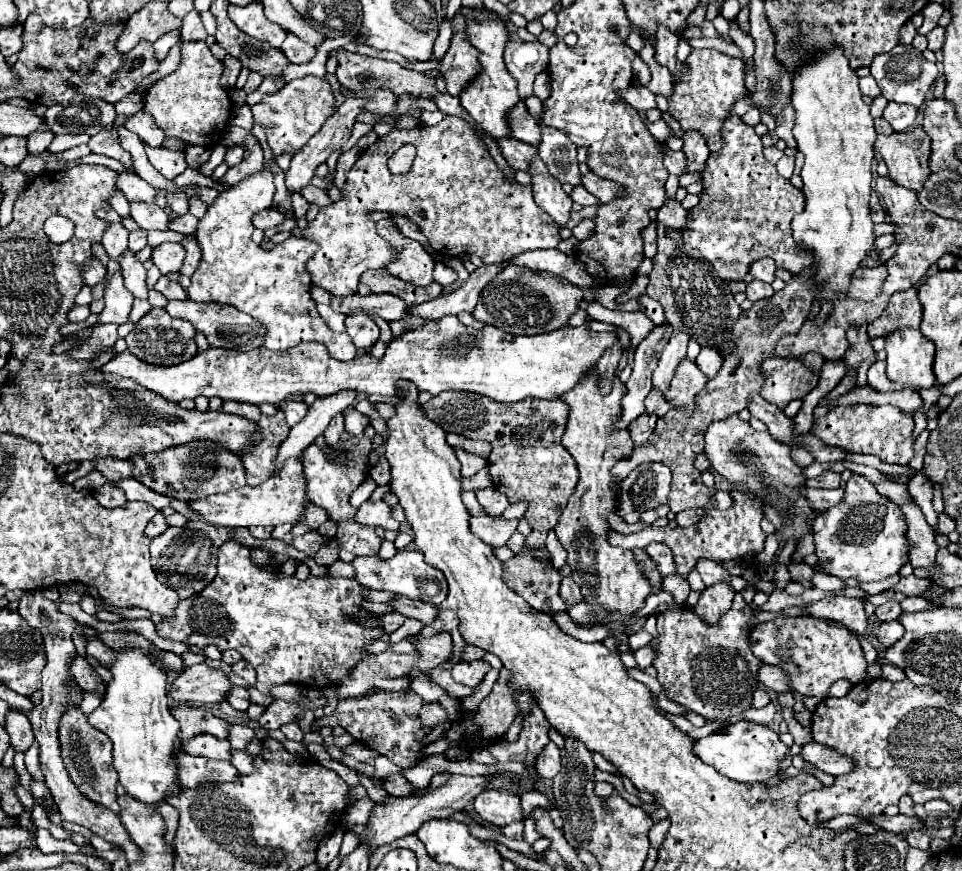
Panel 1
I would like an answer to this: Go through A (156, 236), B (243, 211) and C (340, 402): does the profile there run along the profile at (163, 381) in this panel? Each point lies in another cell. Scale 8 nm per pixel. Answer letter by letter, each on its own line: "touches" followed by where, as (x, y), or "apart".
A: apart
B: touches (311, 341)
C: touches (341, 390)

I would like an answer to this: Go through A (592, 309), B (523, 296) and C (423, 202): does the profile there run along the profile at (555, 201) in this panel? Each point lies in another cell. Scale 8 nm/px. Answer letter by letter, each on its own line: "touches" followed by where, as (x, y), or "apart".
A: apart
B: apart
C: touches (543, 210)

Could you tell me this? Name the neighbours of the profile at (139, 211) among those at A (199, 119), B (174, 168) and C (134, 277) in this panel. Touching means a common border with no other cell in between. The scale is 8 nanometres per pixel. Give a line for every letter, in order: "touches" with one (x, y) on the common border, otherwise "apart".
A: apart
B: apart
C: apart

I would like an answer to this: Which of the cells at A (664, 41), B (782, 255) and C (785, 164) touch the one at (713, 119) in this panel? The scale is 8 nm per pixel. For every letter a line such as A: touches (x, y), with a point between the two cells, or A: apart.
A: touches (687, 73)
B: touches (721, 136)
C: apart

